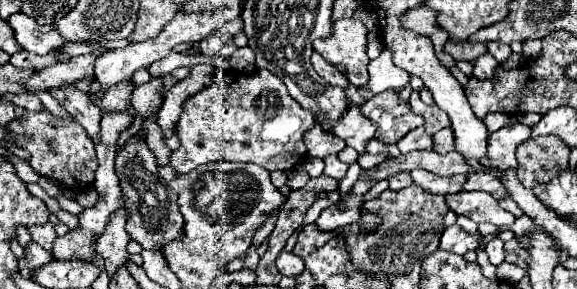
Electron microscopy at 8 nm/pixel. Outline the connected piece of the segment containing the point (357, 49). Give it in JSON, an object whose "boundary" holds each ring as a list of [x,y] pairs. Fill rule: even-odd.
{"boundary":[[[341,18],[335,22],[331,36],[313,42],[313,50],[319,52],[331,64],[343,64],[347,78],[353,86],[367,84],[367,28],[361,20]]]}

